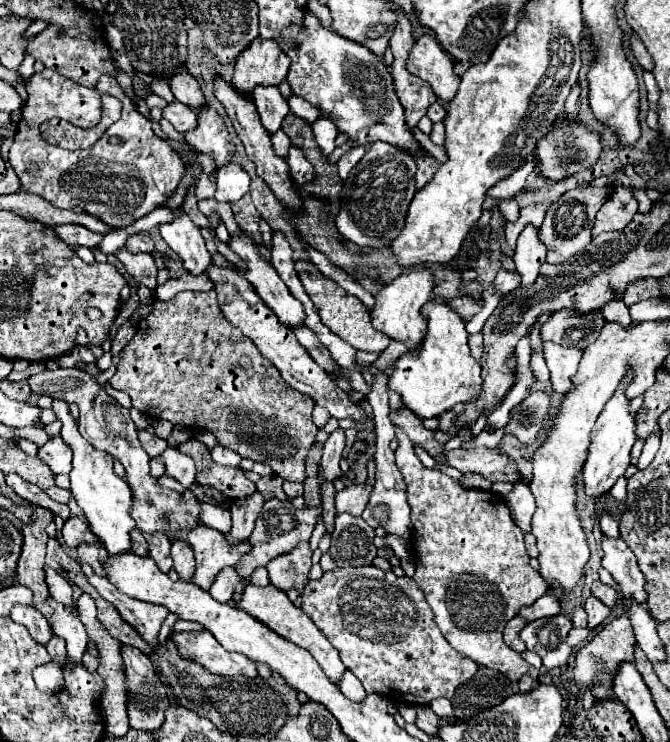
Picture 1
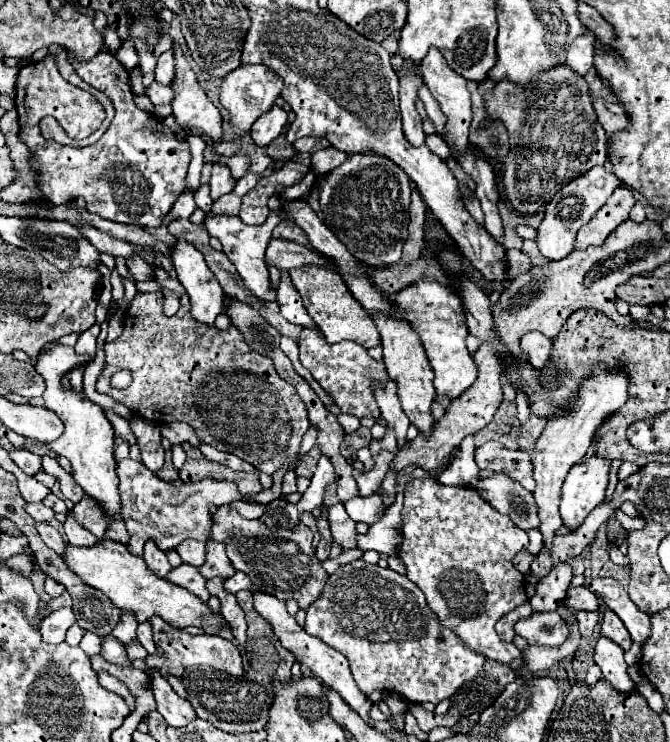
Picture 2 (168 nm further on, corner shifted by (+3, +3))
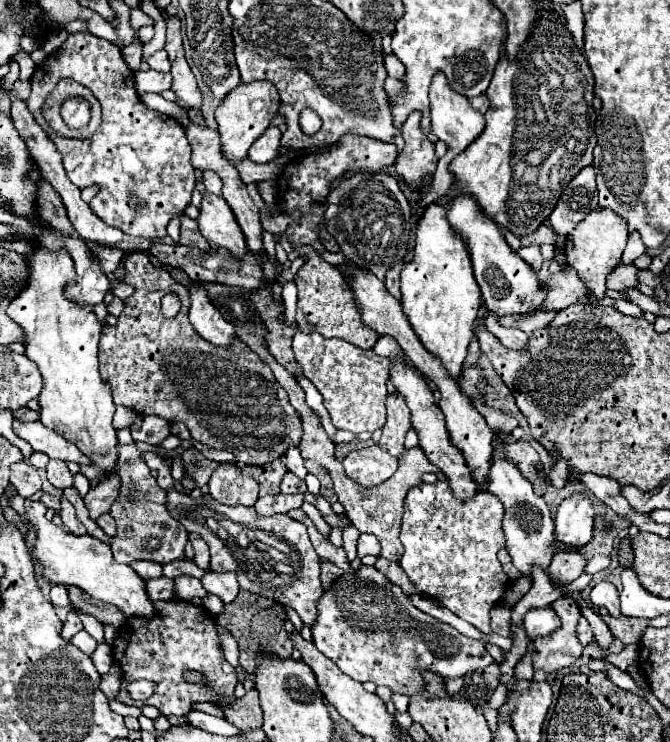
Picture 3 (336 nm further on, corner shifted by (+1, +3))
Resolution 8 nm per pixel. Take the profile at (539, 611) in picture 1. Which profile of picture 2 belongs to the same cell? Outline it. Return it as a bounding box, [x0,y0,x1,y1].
[529,562,573,612]

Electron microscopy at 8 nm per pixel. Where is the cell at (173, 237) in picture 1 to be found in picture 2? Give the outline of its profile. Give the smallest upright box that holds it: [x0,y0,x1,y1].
[173,240,223,324]

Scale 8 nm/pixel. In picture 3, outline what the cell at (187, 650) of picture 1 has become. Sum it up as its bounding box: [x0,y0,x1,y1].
[113,600,237,716]

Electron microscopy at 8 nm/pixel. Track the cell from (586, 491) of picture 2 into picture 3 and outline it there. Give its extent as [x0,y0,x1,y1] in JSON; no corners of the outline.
[555,492,593,548]

